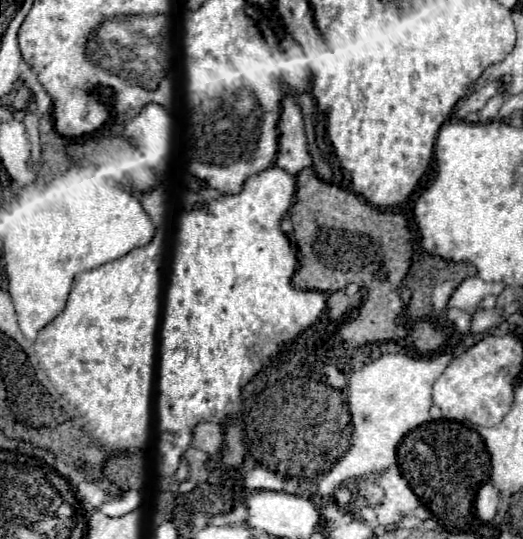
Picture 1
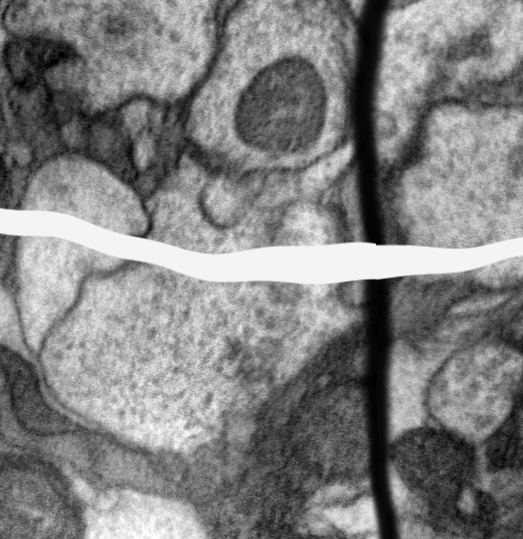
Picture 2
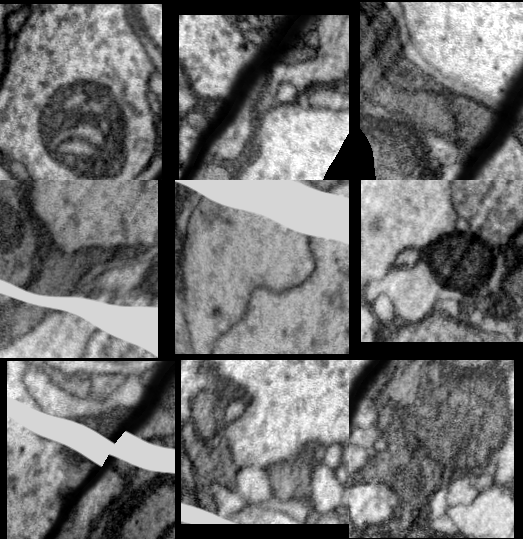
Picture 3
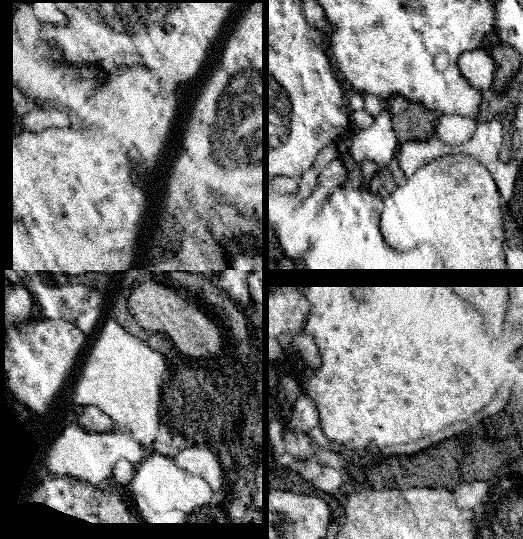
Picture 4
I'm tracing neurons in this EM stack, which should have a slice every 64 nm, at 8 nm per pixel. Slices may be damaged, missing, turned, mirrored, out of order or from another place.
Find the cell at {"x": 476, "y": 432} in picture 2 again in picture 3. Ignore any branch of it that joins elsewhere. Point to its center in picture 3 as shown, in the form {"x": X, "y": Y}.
{"x": 493, "y": 189}

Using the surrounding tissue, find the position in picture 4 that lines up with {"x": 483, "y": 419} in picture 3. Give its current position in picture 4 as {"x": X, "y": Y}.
{"x": 180, "y": 400}

